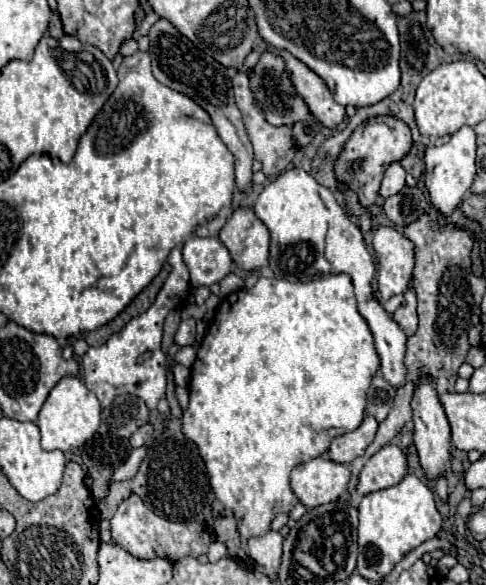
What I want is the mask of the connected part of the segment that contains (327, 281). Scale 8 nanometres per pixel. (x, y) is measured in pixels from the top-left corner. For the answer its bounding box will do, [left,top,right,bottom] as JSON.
[182,274,380,544]

